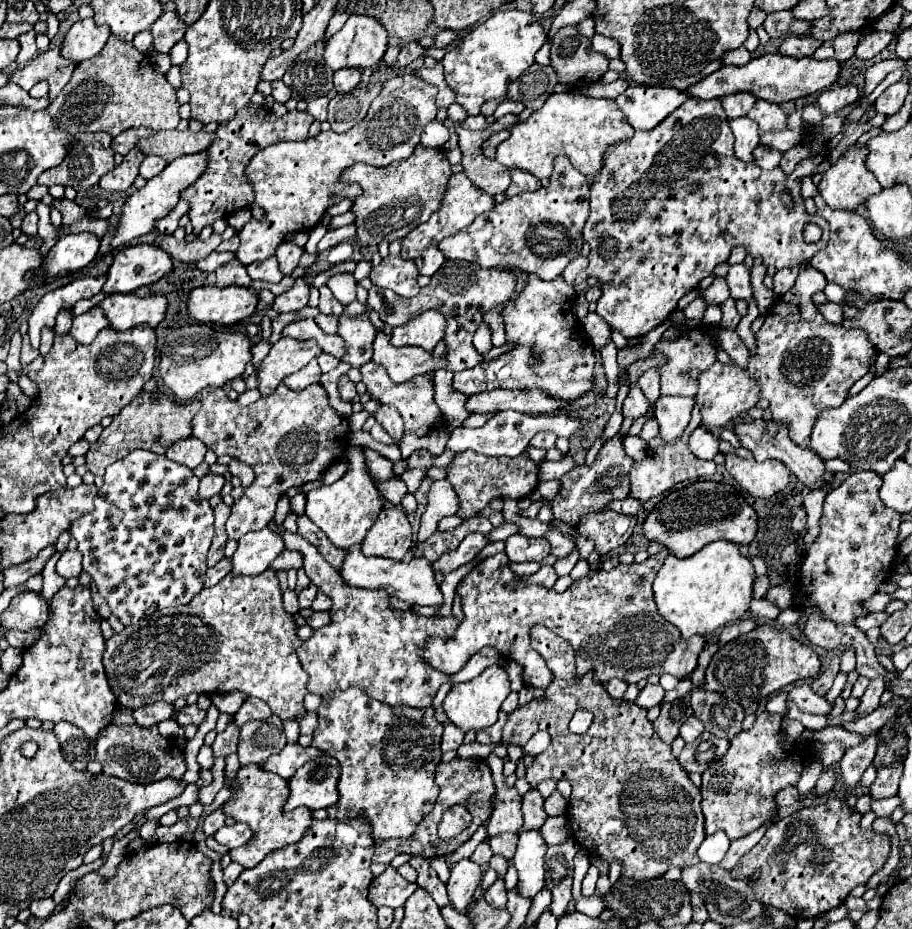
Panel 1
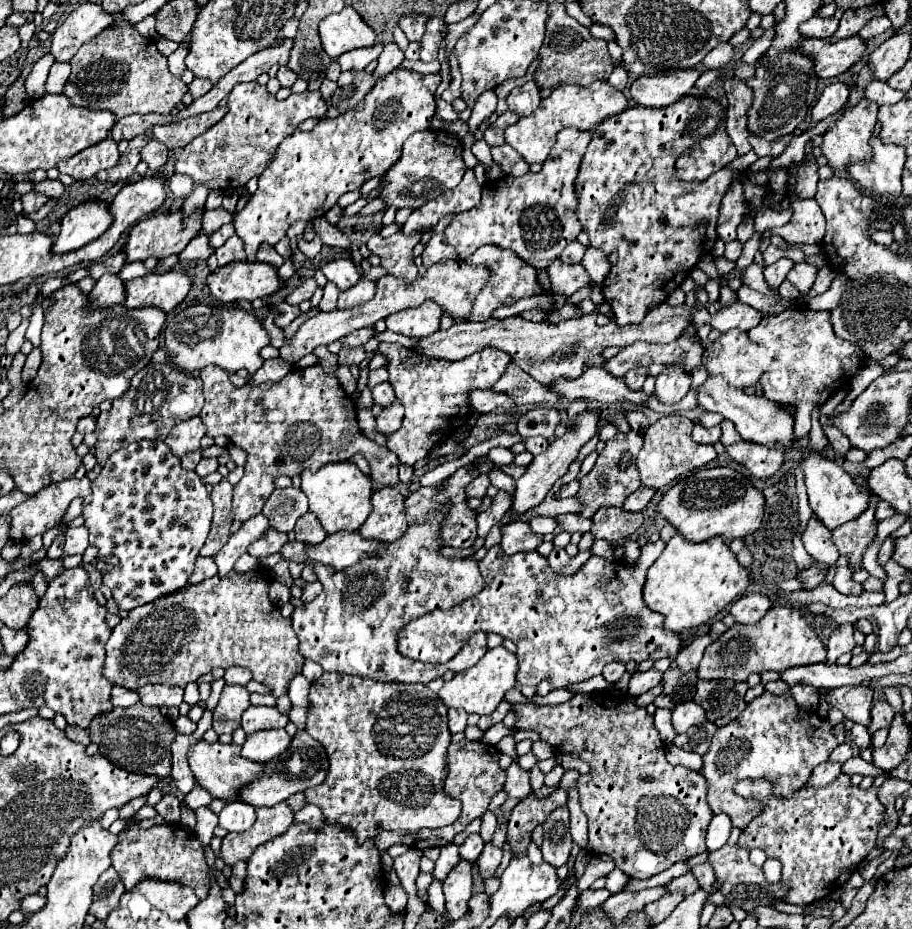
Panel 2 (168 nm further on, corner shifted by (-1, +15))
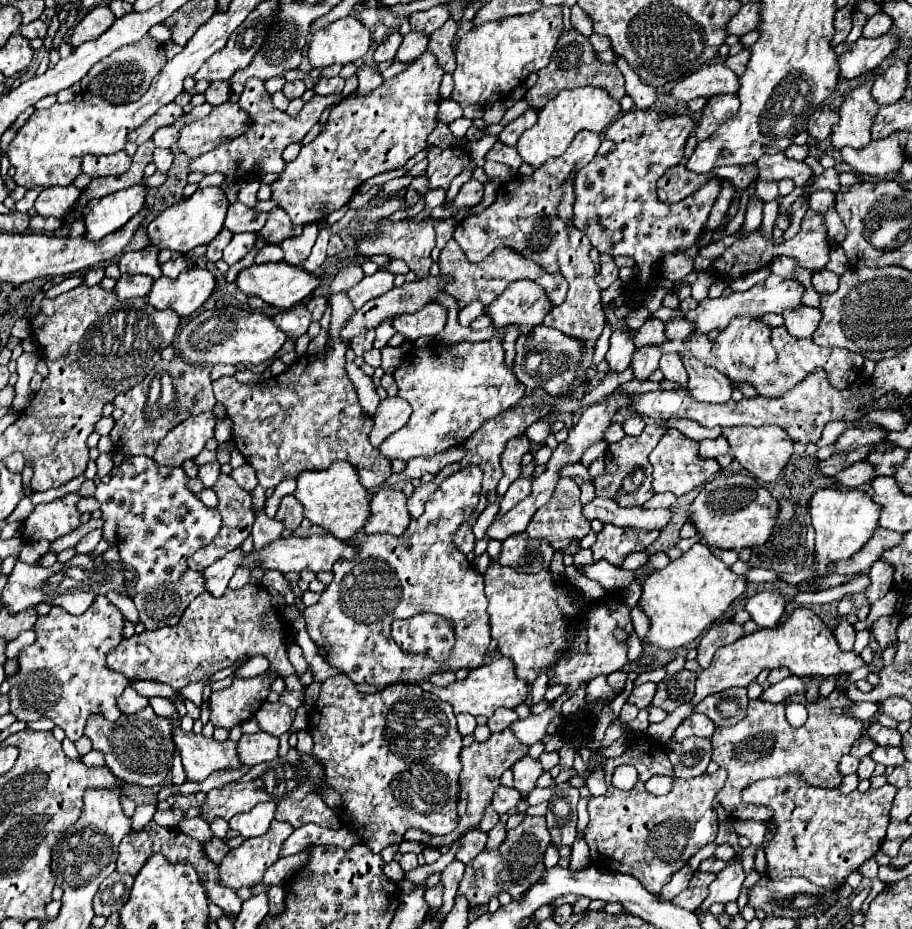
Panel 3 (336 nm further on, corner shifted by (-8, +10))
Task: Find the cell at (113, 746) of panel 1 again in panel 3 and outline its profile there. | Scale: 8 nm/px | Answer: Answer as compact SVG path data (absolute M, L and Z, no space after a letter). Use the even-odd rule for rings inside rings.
M146 706L142 712L122 714L116 722L106 720L102 714L92 714L92 718L88 718L84 736L92 740L94 750L100 750L104 754L106 766L122 782L140 786L162 786L162 782L168 778L172 770L172 754L174 754L172 730L178 726L180 726L178 718L176 720L160 718L154 714L152 706Z

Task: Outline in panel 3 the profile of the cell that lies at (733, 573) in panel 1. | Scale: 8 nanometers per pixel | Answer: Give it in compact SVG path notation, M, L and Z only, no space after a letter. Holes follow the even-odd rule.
M694 544L666 568L656 570L642 588L640 606L650 618L646 642L660 648L680 648L696 640L746 590L746 576L738 576L706 544Z

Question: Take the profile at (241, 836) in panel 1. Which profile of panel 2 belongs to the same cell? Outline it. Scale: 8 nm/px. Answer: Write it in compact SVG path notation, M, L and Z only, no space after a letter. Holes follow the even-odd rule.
M229 801L223 811L219 813L219 825L227 831L247 831L255 823L255 807L241 803L241 801Z

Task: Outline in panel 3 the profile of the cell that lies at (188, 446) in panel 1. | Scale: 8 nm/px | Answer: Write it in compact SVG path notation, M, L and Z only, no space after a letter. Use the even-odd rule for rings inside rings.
M212 412L188 418L166 434L154 454L154 460L162 466L180 466L184 460L196 458L204 450L206 440L214 436L216 422L218 420Z

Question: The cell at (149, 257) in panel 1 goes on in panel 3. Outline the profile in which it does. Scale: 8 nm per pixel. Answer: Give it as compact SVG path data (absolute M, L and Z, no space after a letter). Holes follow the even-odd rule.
M220 188L196 190L188 200L182 200L176 206L170 206L156 220L148 224L150 244L156 246L158 250L168 248L178 254L186 254L200 244L210 244L216 238L216 234L222 230L226 208L228 208L228 200Z

